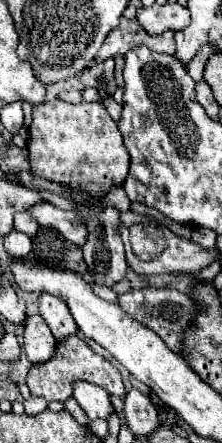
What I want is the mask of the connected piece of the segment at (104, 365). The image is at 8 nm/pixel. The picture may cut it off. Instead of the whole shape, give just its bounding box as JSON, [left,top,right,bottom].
[26,336,126,402]

